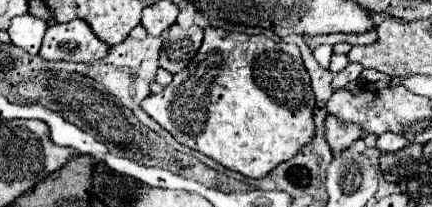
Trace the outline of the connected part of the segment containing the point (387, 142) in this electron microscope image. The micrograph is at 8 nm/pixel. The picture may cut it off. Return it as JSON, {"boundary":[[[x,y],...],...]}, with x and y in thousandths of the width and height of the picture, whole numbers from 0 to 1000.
{"boundary":[[[891,638],[873,667],[873,715],[882,734],[919,734],[919,725],[938,715],[938,696],[947,696],[947,686],[933,657],[919,657],[910,638]]]}

